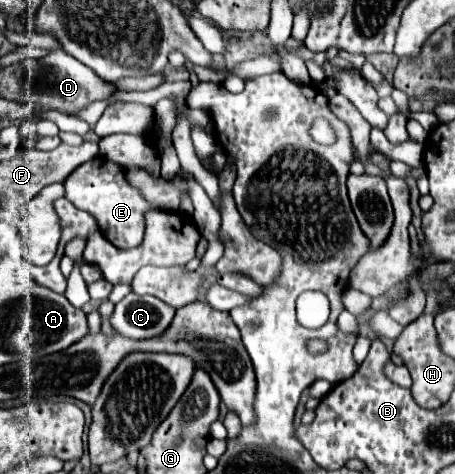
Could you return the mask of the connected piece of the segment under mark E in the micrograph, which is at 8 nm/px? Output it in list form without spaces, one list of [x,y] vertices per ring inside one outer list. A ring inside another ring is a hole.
[[[98,156],[82,166],[78,166],[66,180],[64,180],[64,188],[66,188],[66,198],[80,210],[90,212],[98,226],[100,232],[118,248],[132,248],[142,244],[144,239],[144,231],[146,224],[144,221],[144,212],[150,210],[154,204],[146,202],[140,192],[136,188],[132,188],[122,170],[118,168],[116,172],[116,164],[112,164],[110,160]]]

